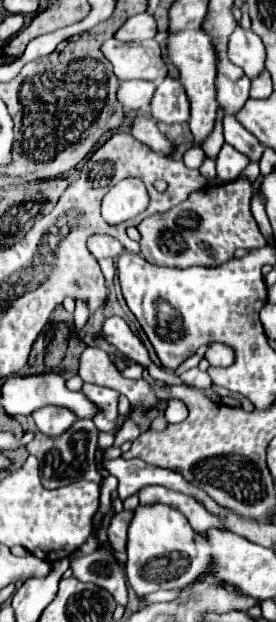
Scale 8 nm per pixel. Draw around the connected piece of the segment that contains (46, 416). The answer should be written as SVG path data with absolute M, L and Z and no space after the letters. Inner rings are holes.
M46 405L46 409L36 409L32 413L32 419L36 421L42 433L58 437L72 425L74 413L70 413L70 409L58 409L56 405Z

